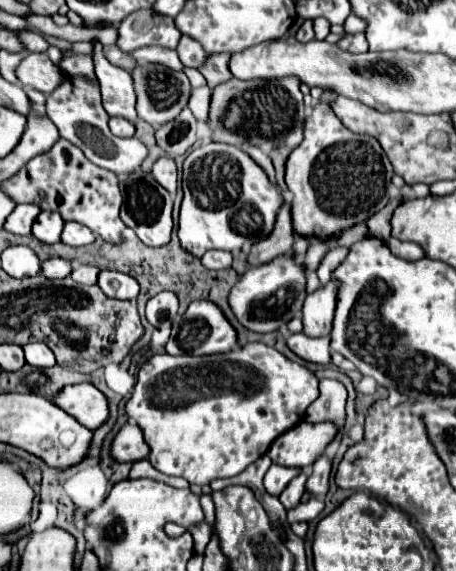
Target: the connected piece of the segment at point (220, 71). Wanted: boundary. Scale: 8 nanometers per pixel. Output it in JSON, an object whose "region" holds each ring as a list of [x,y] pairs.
{"region":[[[223,52],[223,54],[207,54],[207,60],[203,62],[203,66],[199,66],[199,72],[205,76],[207,84],[211,88],[215,88],[219,82],[225,82],[227,78],[231,78],[231,72],[227,70],[231,54]]]}

